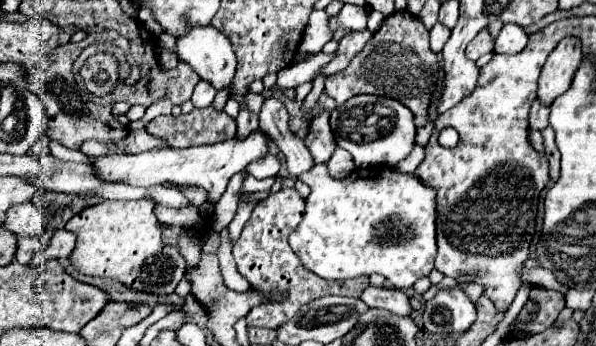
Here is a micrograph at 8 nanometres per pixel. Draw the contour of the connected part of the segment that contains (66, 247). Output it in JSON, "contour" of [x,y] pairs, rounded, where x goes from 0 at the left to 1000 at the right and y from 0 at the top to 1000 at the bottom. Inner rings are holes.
{"contour":[[[109,662],[92,668],[89,685],[86,685],[82,714],[76,714],[76,720],[72,720],[72,725],[49,760],[49,772],[72,772],[72,760],[76,760],[82,743],[86,743],[86,749],[116,743],[119,725],[122,725],[122,714],[126,714],[126,697],[129,697],[126,673],[109,668]]]}

